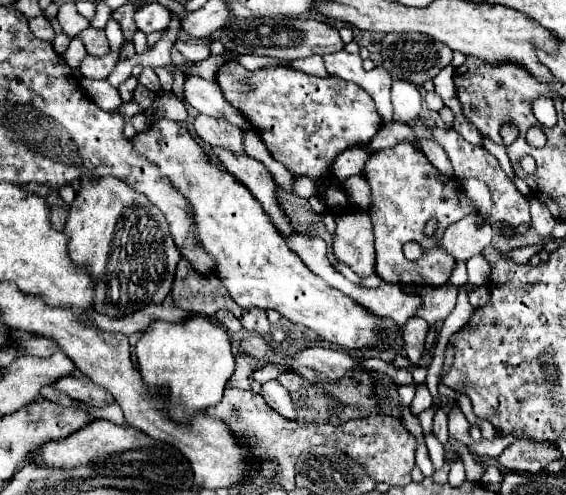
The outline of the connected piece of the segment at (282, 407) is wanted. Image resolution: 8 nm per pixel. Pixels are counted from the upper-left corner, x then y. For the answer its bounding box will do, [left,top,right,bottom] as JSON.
[263,381,297,421]

